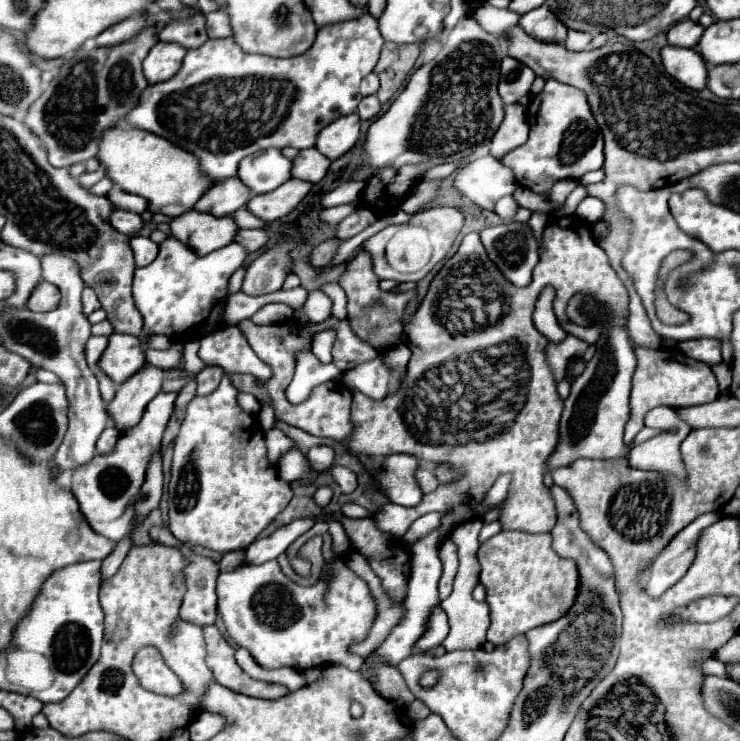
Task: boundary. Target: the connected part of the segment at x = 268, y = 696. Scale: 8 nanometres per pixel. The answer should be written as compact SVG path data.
M207 626L203 628L203 632L207 642L207 666L211 668L215 682L233 692L265 700L277 700L289 692L285 686L257 682L249 678L235 662L233 648L227 644L227 640L221 636L221 632L215 626Z

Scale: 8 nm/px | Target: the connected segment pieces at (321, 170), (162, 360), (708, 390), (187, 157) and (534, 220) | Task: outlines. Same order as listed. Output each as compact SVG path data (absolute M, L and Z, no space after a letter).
M317 148L301 150L301 154L293 160L293 178L301 178L317 184L329 170L331 160L323 156Z
M173 344L169 350L161 352L161 350L153 350L153 348L147 348L145 350L145 356L149 360L149 364L155 364L157 368L161 370L169 370L169 368L175 368L181 360L181 354L183 354L183 346L181 344Z
M635 346L637 352L637 370L633 376L631 388L631 418L625 426L623 442L629 446L633 438L644 428L645 414L651 408L664 405L674 408L689 407L711 402L720 394L715 374L710 366L683 356L677 348L659 348L649 350Z
M117 126L111 128L111 132L107 130L97 156L117 186L129 194L145 196L149 200L149 212L161 212L171 218L189 212L217 182L201 170L197 156L191 156L191 152L145 130L121 130Z
M531 212L529 226L533 228L537 240L541 240L541 234L543 234L543 228L547 226L547 222L549 222L549 216L547 214L543 214L543 212Z

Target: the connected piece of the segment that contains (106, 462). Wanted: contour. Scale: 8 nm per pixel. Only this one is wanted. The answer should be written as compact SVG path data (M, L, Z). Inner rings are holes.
M159 392L145 408L141 422L123 432L115 450L107 456L95 456L89 464L79 466L73 472L73 496L77 498L81 512L85 514L91 528L109 538L109 540L121 540L133 530L135 520L135 504L141 496L141 486L145 482L145 472L151 462L151 456L161 448L161 436L165 432L165 426L173 412L173 402L177 394L175 392Z

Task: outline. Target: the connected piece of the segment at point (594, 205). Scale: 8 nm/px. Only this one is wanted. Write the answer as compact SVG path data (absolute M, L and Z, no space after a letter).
M587 196L587 198L581 200L581 204L577 206L575 214L577 214L581 220L589 222L589 224L599 222L599 220L605 216L605 204L603 204L603 200L599 200L599 198L595 198L595 196Z

